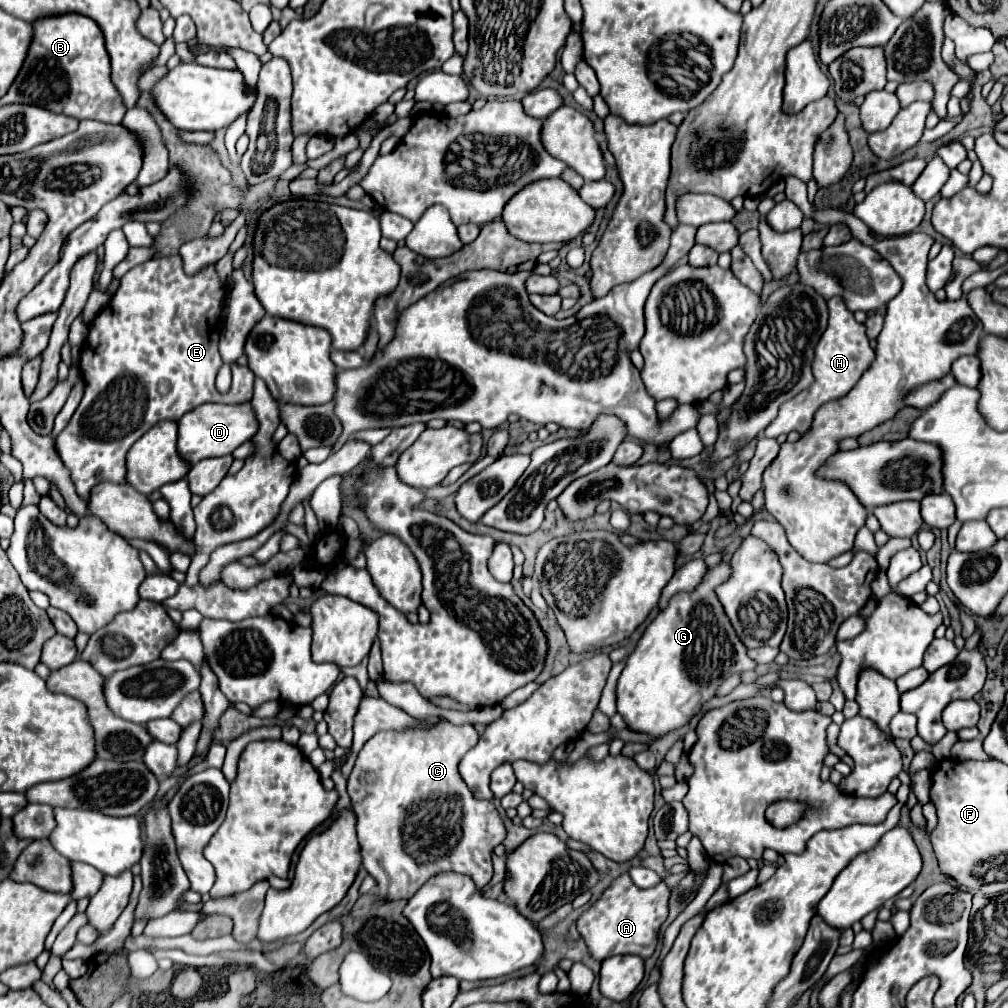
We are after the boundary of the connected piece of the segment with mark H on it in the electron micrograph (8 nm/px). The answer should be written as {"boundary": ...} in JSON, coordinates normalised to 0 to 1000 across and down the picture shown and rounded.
{"boundary":[[[833,296],[821,298],[821,310],[823,310],[821,325],[810,343],[810,353],[806,359],[808,381],[804,381],[802,385],[792,389],[788,395],[778,399],[772,407],[772,413],[760,423],[756,433],[772,435],[774,431],[782,431],[782,429],[792,429],[794,433],[804,429],[810,407],[823,397],[831,397],[839,393],[849,383],[849,379],[855,375],[855,371],[863,365],[863,361],[867,359],[869,353],[861,339],[858,322],[847,317],[847,312],[835,302]]]}

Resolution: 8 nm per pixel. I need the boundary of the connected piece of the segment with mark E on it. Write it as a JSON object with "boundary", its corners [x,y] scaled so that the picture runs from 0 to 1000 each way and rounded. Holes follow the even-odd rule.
{"boundary":[[[167,254],[167,256],[151,256],[143,262],[133,264],[129,270],[125,270],[119,278],[119,286],[113,292],[111,300],[95,313],[95,317],[89,323],[89,331],[85,337],[85,343],[81,345],[81,357],[79,357],[79,367],[83,371],[83,395],[79,399],[79,403],[75,405],[71,417],[67,419],[67,423],[54,435],[54,444],[62,456],[62,460],[69,466],[69,476],[75,482],[75,488],[81,492],[81,496],[87,496],[89,484],[93,484],[93,480],[97,478],[123,478],[125,474],[125,448],[131,444],[131,440],[145,431],[145,427],[149,427],[153,421],[157,421],[159,417],[173,417],[177,419],[185,409],[188,409],[190,405],[204,401],[204,399],[216,399],[216,401],[244,401],[250,397],[250,385],[252,385],[252,371],[248,369],[246,363],[236,363],[230,361],[230,383],[226,389],[216,389],[214,387],[214,373],[216,367],[220,363],[220,353],[216,349],[216,335],[218,335],[218,315],[220,315],[220,302],[222,302],[222,288],[220,282],[216,278],[214,266],[202,266],[200,270],[196,270],[196,274],[185,274],[181,268],[181,256],[179,254]],[[159,379],[167,379],[169,387],[165,391],[157,389],[157,381]]]}

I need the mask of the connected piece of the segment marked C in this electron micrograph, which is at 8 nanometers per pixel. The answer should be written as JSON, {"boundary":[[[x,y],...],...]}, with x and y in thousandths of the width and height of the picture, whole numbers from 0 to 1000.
{"boundary":[[[435,714],[429,720],[403,722],[393,726],[371,728],[355,746],[353,758],[343,774],[349,794],[349,804],[355,810],[355,833],[359,841],[359,859],[375,873],[373,885],[381,893],[407,891],[411,885],[435,865],[456,865],[466,869],[474,881],[480,881],[488,871],[488,841],[500,829],[500,817],[490,798],[470,792],[454,766],[456,752],[474,736],[474,726],[468,718],[448,718]]]}

